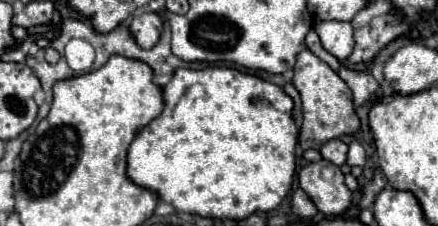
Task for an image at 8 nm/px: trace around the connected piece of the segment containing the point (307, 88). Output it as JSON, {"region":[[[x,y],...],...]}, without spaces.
{"region":[[[308,49],[298,55],[298,61],[294,65],[294,87],[300,91],[302,97],[304,121],[300,127],[300,147],[304,151],[320,149],[326,141],[340,139],[342,135],[352,135],[360,129],[360,119],[354,113],[350,87],[338,77],[336,71],[332,71]]]}

